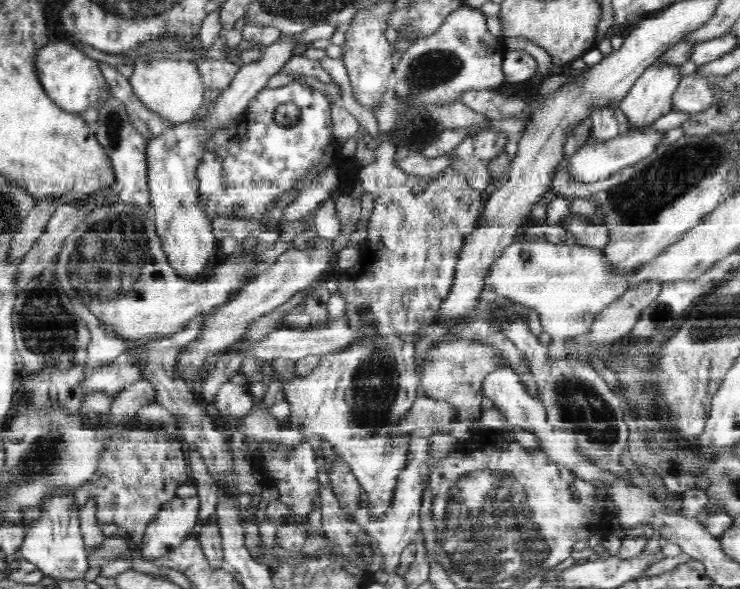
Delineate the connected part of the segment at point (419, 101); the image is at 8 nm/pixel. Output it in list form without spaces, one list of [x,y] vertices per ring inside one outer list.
[[[463,4],[444,19],[434,34],[419,38],[401,53],[395,64],[397,81],[393,92],[423,116],[422,108],[430,104],[458,101],[460,92],[494,89],[505,82],[502,62],[506,53],[503,43],[488,31],[486,15]]]

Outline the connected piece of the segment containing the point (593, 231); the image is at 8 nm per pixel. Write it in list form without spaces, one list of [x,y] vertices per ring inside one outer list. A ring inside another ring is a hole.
[[[570,213],[565,216],[561,225],[569,232],[576,244],[597,248],[602,252],[608,242],[606,225],[587,222],[585,219]]]

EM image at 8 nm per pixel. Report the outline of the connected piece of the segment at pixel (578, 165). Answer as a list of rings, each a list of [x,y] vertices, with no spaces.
[[[657,130],[647,133],[628,132],[604,143],[596,143],[592,139],[576,150],[567,162],[563,161],[563,164],[574,181],[580,183],[598,182],[598,180],[609,178],[609,176],[650,156],[661,145],[660,140],[664,133]]]

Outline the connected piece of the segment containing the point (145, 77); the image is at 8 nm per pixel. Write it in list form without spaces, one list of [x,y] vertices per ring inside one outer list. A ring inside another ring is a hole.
[[[162,58],[138,62],[129,77],[133,93],[146,109],[175,125],[188,123],[204,102],[205,84],[198,67],[192,61]]]

